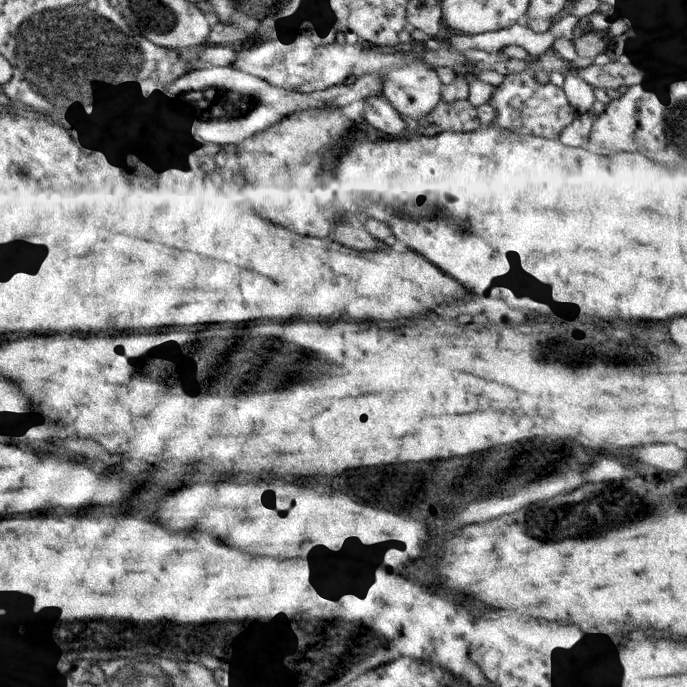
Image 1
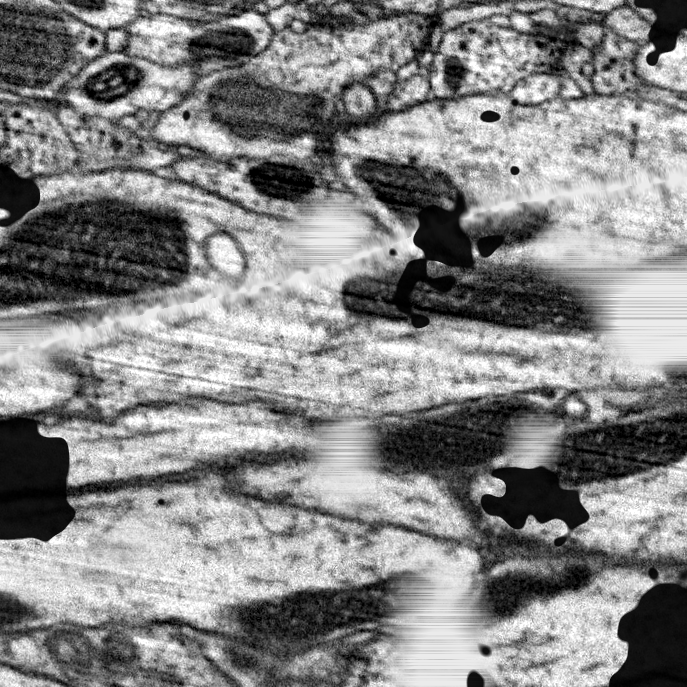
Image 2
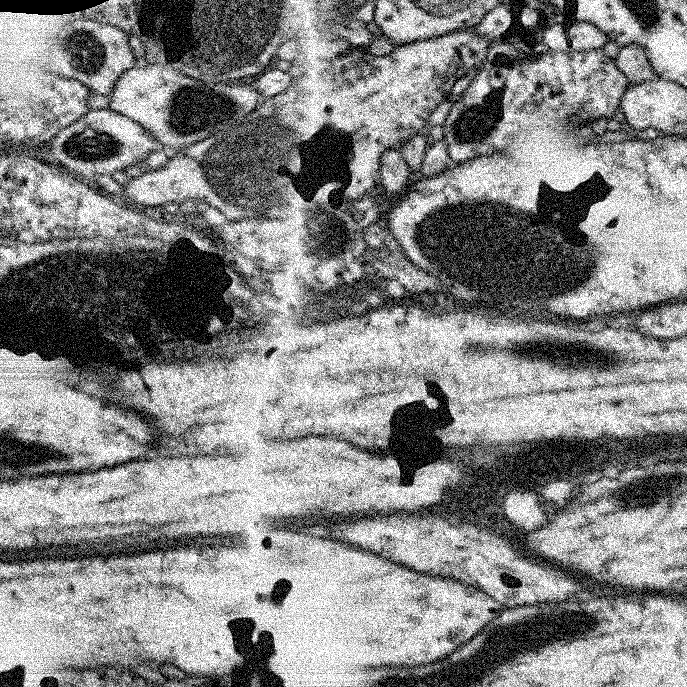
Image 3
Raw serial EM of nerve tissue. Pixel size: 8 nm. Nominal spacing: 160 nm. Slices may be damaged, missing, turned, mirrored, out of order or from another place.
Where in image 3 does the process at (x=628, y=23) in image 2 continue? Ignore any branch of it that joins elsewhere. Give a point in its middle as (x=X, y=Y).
(x=631, y=61)

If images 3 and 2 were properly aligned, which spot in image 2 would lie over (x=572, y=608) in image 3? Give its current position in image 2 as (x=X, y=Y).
(x=569, y=560)

